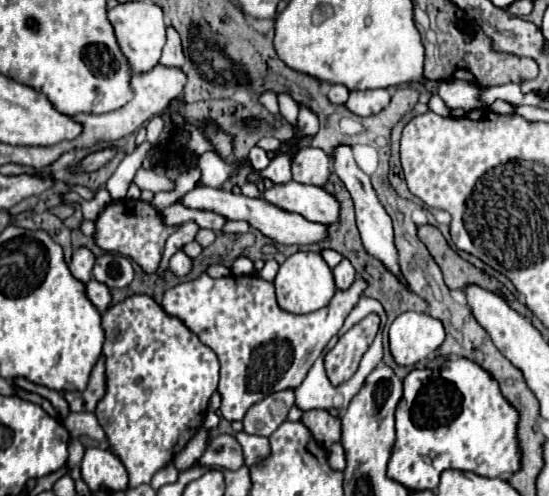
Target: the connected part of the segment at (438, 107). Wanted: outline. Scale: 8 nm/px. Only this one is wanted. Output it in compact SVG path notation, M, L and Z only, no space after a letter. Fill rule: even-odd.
M433 93L433 95L431 95L431 99L429 99L429 109L431 109L433 113L439 113L441 117L447 117L447 115L449 115L447 105L441 101L441 97L439 97L437 93Z

